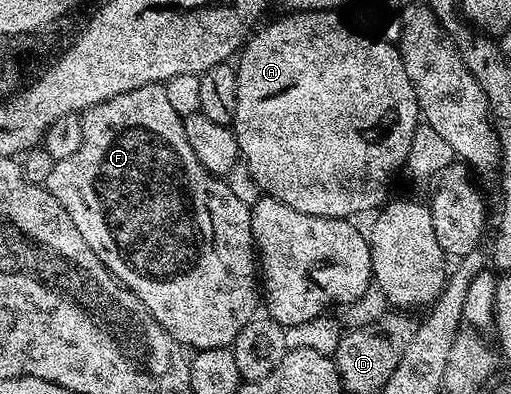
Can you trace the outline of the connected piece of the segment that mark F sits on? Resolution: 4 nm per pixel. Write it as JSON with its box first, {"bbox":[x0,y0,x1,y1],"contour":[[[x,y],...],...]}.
{"bbox":[45,84,261,350],"contour":[[[146,84],[137,86],[137,90],[129,90],[125,94],[117,94],[117,98],[109,98],[105,102],[95,104],[82,113],[81,146],[69,158],[54,161],[52,173],[49,174],[45,187],[65,206],[65,212],[81,230],[81,238],[89,242],[89,250],[101,258],[104,266],[114,274],[119,281],[157,318],[157,322],[168,332],[176,342],[191,350],[204,348],[230,348],[234,344],[237,334],[250,320],[254,320],[257,309],[261,304],[261,288],[257,283],[257,253],[255,239],[251,233],[251,210],[249,205],[235,197],[233,190],[229,190],[226,179],[213,175],[201,162],[197,162],[197,154],[185,139],[183,117],[173,110],[173,105],[165,95],[163,84]]]}

